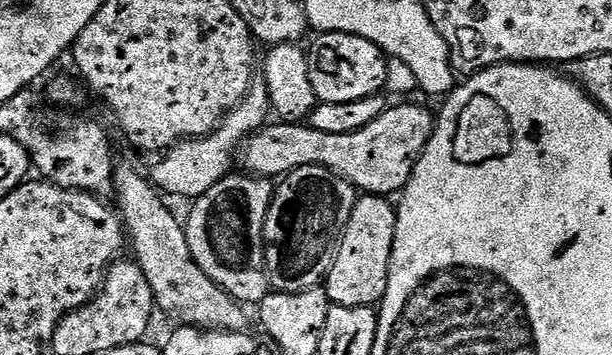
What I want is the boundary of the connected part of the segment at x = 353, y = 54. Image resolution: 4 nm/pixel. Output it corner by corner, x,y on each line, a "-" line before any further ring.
322,32
307,49
310,83
321,104
326,102
358,102
362,98
381,95
387,82
389,57
377,44
354,34

